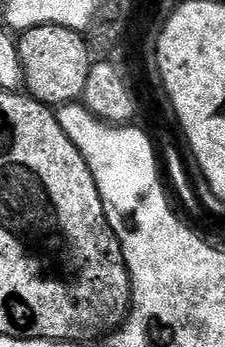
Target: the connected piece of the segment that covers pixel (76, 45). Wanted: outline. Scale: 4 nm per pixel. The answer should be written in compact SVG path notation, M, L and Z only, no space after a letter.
M52 24L33 26L18 37L17 43L23 67L23 83L34 99L55 110L64 104L82 101L93 63L93 53L83 32Z

